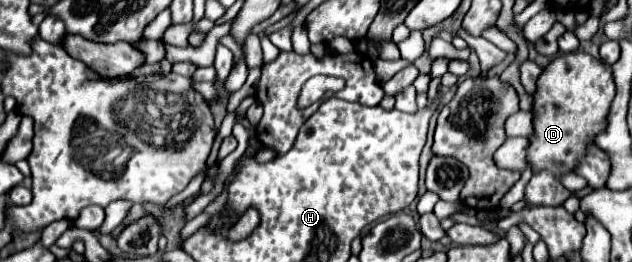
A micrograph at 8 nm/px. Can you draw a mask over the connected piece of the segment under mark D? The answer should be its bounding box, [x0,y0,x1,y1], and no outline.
[527,52,615,178]

